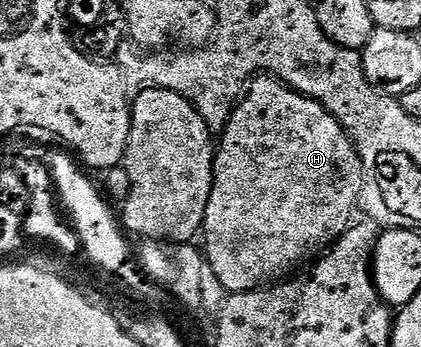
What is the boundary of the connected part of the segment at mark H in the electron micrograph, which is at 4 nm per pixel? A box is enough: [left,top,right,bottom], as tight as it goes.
[202,74,364,294]

